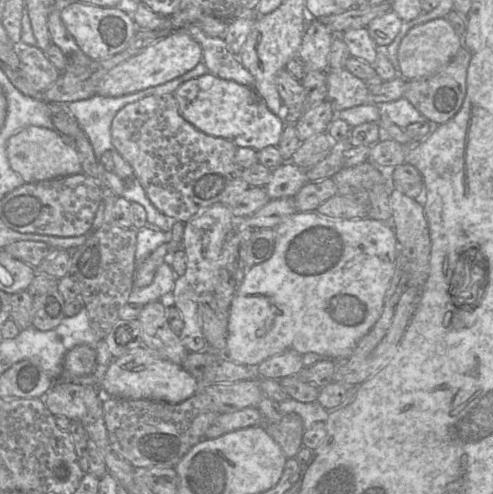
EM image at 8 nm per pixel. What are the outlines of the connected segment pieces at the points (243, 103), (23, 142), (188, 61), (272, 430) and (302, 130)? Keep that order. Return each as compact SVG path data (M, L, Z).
M209 73L182 83L172 95L183 119L199 131L227 139L237 147L255 151L276 147L286 125L283 117L273 114L254 89Z
M37 126L26 127L8 140L7 157L10 167L25 183L51 180L82 172L78 152L65 144L52 130Z
M175 31L112 68L99 84L97 95L120 97L161 85L184 75L200 62L202 62L200 45L186 31Z
M296 413L285 414L278 423L264 421L260 426L280 446L287 460L294 458L303 446L303 420Z
M328 100L322 101L302 114L296 121L295 129L298 139L304 142L315 135L327 132L335 117L336 113L332 109L331 103Z

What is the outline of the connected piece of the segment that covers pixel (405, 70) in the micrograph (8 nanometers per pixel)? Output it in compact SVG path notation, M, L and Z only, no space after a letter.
M437 18L410 29L398 48L400 76L406 81L434 75L444 67L461 48L461 40L446 18Z

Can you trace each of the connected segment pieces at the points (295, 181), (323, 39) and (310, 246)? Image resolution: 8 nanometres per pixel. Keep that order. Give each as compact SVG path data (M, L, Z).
M291 162L272 169L269 183L264 186L271 200L293 197L308 182L307 169L302 169Z
M318 19L307 23L298 51L305 74L310 71L327 72L330 69L328 56L334 36L337 34L334 34Z
M316 211L296 212L275 228L272 256L247 270L234 295L228 313L226 356L237 364L258 366L285 351L304 355L312 352L334 361L343 361L380 318L385 293L393 277L399 243L390 223L369 217L332 218Z

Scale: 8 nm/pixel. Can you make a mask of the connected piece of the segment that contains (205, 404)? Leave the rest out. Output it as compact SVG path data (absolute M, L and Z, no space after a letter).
M99 389L108 438L113 449L132 466L139 468L175 468L179 461L200 441L220 415L210 398L197 392L179 404L148 399L113 397Z

